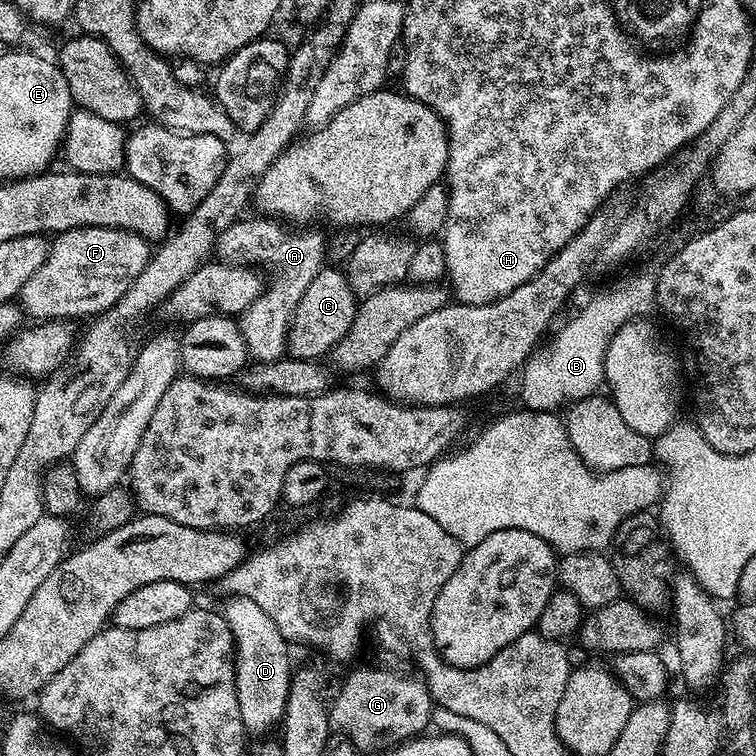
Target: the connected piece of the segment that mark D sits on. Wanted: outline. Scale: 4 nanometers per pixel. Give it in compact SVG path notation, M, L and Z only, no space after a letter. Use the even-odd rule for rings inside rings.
M234 596L229 597L226 600L226 604L224 608L222 607L222 615L224 620L228 624L228 629L231 630L232 634L232 641L233 641L233 664L235 666L235 686L236 686L236 693L238 694L238 704L239 704L239 714L242 715L243 726L245 731L249 735L256 735L256 738L263 737L267 735L275 725L276 727L283 721L283 716L285 712L285 704L286 698L289 696L289 686L292 684L292 677L294 675L294 664L290 662L290 649L289 641L285 639L282 633L278 630L277 626L274 624L273 621L253 601L248 598L242 598L241 596Z

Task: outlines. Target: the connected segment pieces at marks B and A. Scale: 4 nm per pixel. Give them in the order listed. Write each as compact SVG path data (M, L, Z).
M650 272L644 275L648 284L640 284L640 274L636 274L619 289L614 288L592 299L561 328L556 339L528 357L519 377L521 405L527 411L552 412L564 403L573 404L595 395L603 387L604 358L609 342L622 326L645 317L655 303L655 275Z
M241 218L226 226L214 252L225 264L255 266L260 270L269 268L273 272L272 280L270 276L263 294L245 312L240 313L238 323L249 357L256 362L274 362L285 355L288 328L302 302L302 294L306 294L310 282L314 282L320 269L325 267L324 236L320 232L312 232L316 230L297 230L285 226L272 218L248 219Z

